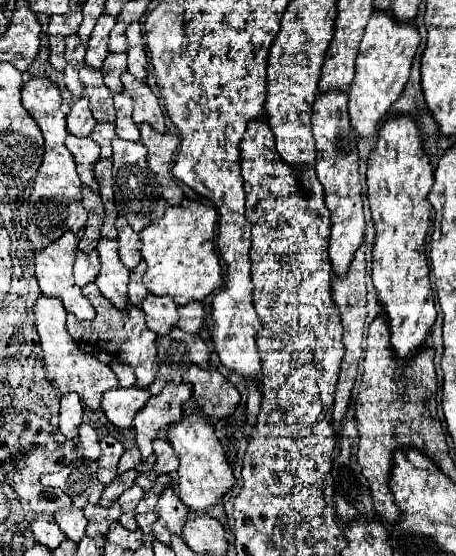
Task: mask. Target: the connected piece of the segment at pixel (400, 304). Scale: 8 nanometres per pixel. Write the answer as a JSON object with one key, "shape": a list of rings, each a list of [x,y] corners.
{"shape":[[[408,115],[388,119],[380,131],[374,149],[368,155],[368,203],[376,227],[372,251],[372,279],[378,299],[388,315],[392,347],[398,357],[410,357],[430,335],[436,321],[434,293],[426,259],[426,235],[430,231],[434,209],[428,201],[434,183],[434,169],[422,147],[422,135]]]}

